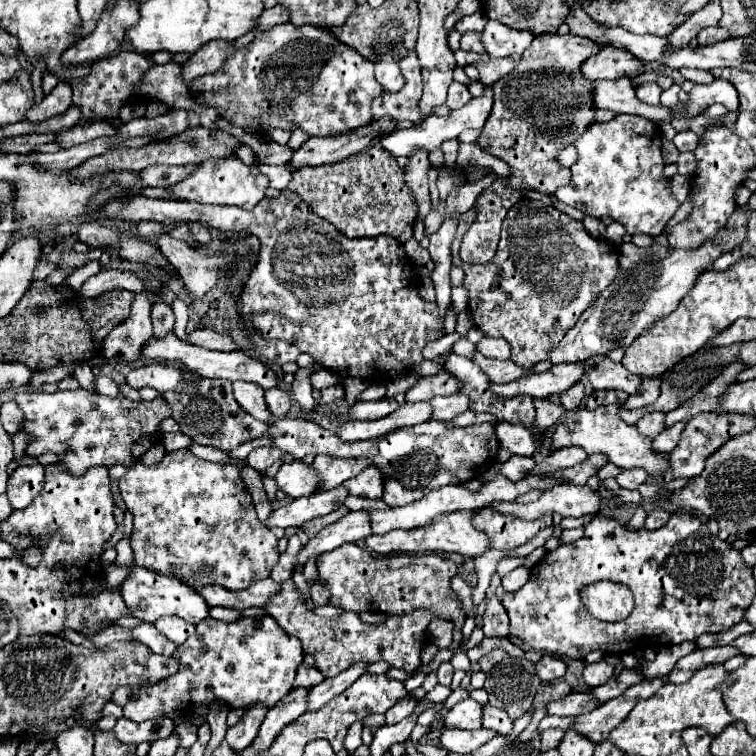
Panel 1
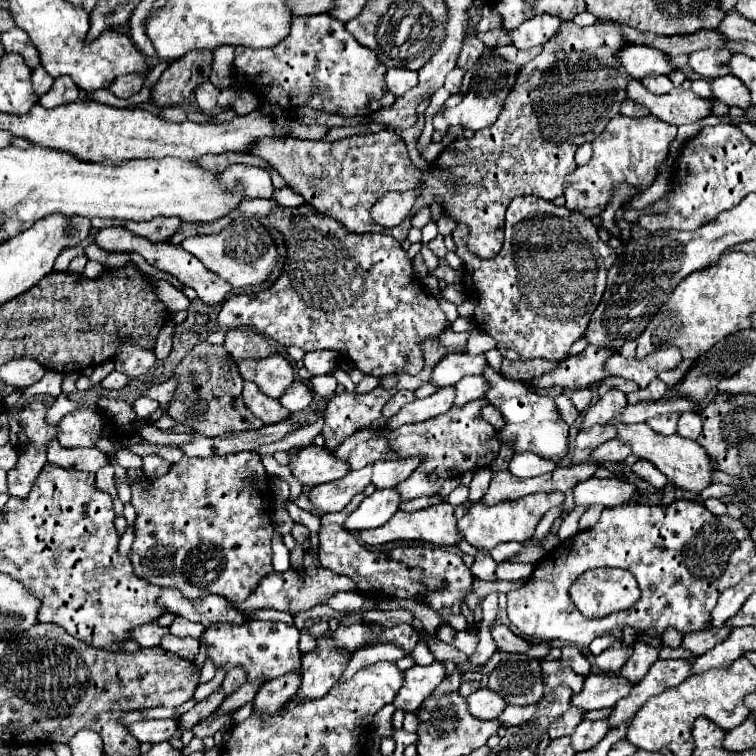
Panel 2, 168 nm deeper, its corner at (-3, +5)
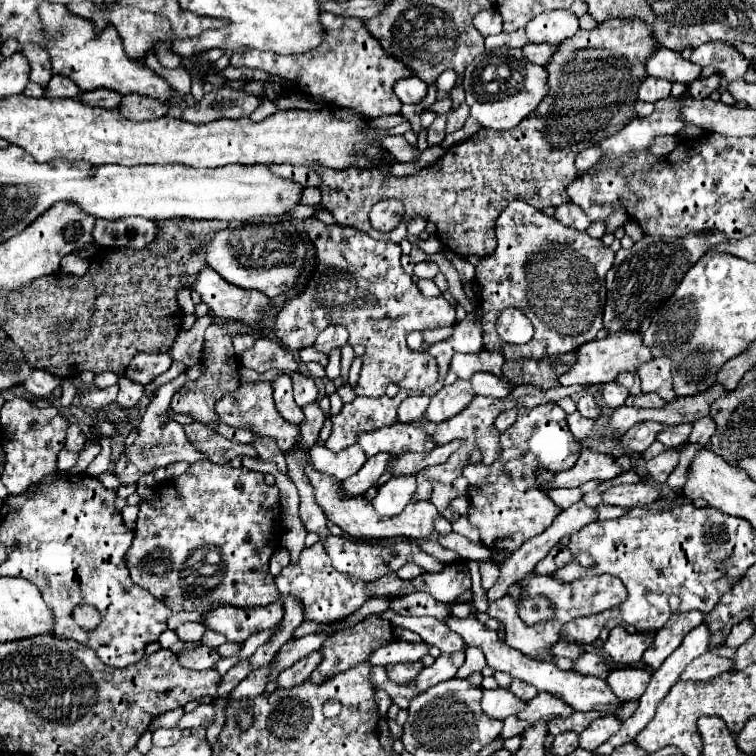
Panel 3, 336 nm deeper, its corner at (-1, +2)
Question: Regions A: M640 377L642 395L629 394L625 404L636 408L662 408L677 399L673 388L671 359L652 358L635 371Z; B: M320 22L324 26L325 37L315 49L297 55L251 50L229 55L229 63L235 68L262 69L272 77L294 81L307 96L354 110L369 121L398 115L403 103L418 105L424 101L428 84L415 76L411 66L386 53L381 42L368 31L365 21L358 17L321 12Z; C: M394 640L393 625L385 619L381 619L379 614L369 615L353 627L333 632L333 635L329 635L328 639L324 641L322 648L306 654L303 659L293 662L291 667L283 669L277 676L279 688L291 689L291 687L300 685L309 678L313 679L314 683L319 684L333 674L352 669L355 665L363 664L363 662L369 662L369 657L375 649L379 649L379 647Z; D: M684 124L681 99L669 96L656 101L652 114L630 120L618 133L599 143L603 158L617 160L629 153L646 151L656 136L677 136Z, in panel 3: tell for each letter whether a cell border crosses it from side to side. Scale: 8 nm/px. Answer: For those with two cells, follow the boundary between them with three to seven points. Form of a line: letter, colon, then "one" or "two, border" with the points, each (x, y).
A: two, border (643, 393), (655, 392), (667, 401)
B: two, border (414, 76), (400, 79), (393, 87), (393, 92), (402, 103)
C: two, border (319, 650), (322, 657), (311, 672), (311, 677)
D: one

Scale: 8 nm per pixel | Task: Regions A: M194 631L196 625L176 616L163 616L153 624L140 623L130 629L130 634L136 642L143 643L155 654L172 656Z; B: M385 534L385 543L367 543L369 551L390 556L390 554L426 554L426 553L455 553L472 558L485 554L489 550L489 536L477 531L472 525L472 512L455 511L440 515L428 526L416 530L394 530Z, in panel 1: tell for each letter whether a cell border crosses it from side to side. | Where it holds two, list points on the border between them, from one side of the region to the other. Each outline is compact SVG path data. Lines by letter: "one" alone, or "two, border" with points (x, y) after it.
A: two, border (151, 624), (165, 636), (178, 645)
B: one

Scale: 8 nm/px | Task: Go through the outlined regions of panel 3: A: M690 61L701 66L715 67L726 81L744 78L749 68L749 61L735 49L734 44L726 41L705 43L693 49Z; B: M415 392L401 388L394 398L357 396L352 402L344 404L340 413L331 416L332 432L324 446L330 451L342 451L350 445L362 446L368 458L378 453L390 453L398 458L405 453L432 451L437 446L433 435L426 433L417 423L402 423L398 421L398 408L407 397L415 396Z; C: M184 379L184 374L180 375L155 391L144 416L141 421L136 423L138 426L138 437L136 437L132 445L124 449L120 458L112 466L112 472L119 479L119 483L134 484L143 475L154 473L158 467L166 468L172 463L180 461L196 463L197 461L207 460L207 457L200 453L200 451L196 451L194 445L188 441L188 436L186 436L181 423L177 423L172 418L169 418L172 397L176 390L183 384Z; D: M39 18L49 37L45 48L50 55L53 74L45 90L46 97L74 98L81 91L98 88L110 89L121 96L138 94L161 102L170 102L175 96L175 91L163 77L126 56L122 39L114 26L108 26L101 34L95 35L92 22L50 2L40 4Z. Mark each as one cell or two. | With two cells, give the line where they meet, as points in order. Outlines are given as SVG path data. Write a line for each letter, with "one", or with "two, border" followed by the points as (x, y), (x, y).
A: one
B: two, border (398, 421), (373, 430), (361, 432), (357, 436), (357, 443)
C: one
D: two, border (53, 74), (68, 76), (81, 90)

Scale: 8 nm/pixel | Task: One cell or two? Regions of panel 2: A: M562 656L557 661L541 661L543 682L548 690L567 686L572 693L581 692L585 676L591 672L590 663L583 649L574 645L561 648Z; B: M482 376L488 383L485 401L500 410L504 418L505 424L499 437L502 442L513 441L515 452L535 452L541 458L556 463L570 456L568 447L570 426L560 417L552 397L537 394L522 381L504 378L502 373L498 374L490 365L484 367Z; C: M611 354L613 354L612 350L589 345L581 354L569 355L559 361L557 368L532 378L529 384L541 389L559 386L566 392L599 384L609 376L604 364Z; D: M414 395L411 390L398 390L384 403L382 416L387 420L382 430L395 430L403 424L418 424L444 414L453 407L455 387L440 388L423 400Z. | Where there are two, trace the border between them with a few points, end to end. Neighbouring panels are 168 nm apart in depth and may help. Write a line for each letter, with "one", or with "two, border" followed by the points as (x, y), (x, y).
A: two, border (557, 661), (571, 668), (584, 676)
B: one
C: one
D: two, border (415, 397), (401, 408), (387, 419)

